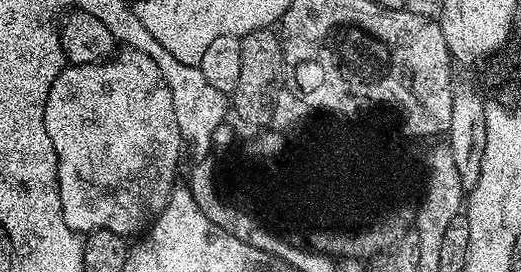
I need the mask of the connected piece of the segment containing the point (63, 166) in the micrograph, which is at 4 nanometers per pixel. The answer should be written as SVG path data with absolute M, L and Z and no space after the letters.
M124 47L111 59L94 65L65 64L50 87L50 95L46 95L44 126L58 159L62 215L75 233L87 235L105 229L139 234L159 217L177 184L176 168L186 137L178 127L178 115L174 115L170 87L150 55Z

